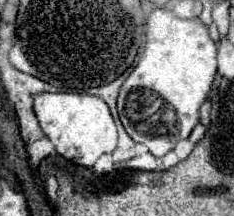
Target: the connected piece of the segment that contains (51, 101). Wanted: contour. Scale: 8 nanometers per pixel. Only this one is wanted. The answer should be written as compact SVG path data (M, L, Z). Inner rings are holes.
M117 91L117 101L115 101L117 117L111 117L113 113L109 113L107 103L99 97L95 97L95 95L85 95L85 93L41 93L41 95L35 97L35 113L37 113L37 119L39 119L39 125L41 125L43 133L51 139L51 143L55 145L59 155L73 161L75 165L93 167L95 161L101 155L113 153L116 146L119 145L117 131L118 137L119 129L125 131L125 127L119 119L119 105L117 103L119 103L119 91Z

